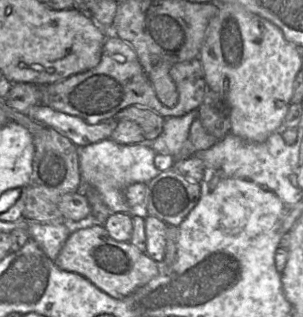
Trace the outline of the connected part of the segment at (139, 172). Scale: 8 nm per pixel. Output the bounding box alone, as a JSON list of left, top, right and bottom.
[78,139,160,217]

